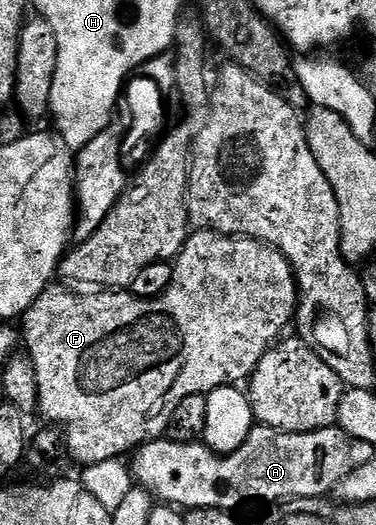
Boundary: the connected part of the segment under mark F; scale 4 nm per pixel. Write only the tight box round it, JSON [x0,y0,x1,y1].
[20,230,298,466]

